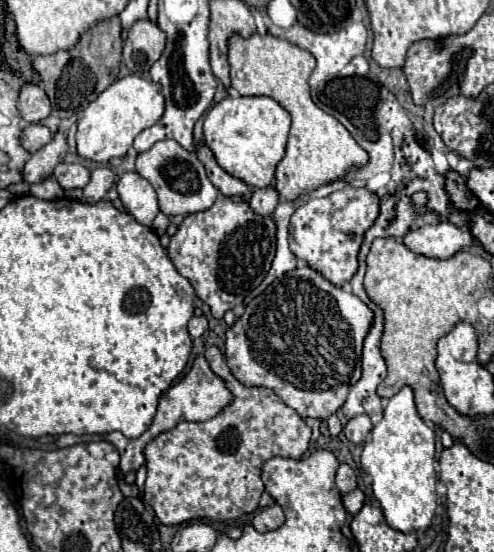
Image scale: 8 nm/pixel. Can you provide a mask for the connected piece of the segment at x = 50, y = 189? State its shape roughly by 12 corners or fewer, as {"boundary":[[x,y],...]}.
{"boundary":[[54,178],[32,184],[30,194],[40,200],[58,200],[64,196]]}

